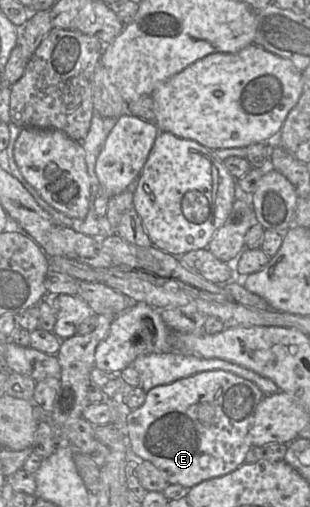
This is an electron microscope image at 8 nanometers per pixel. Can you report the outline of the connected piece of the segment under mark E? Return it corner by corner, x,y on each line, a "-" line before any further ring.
223,370
203,371
168,385
154,387
146,393
144,404
135,410
131,410
127,416
126,436
128,437
130,452
132,456
138,460
151,462
163,473
169,484
180,485
187,489
205,480
224,476
245,463
246,455
253,446
250,442
250,429
253,425
257,408
265,396
266,395
252,382

